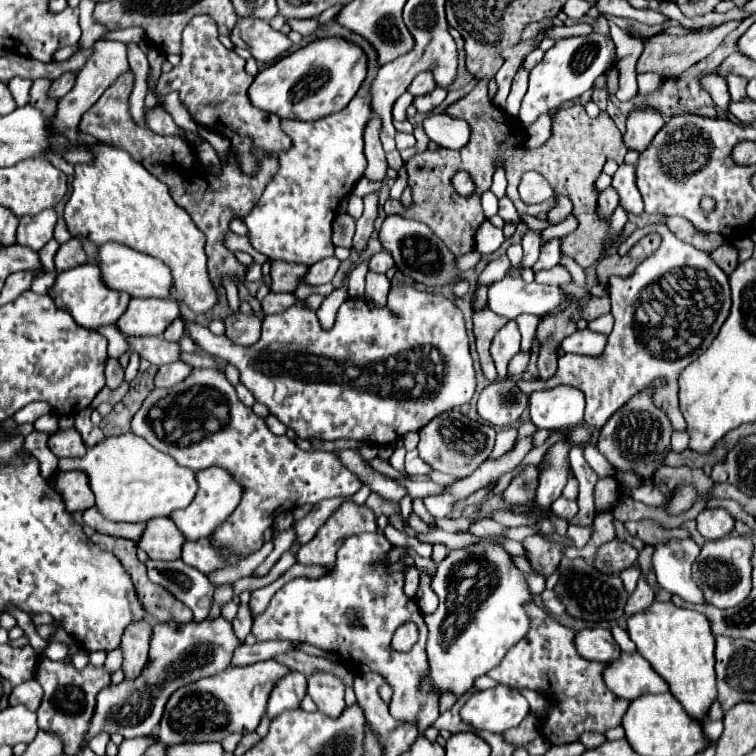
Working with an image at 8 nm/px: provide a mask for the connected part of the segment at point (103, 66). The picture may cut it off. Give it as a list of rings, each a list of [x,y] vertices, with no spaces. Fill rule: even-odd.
[[[100,39],[100,41],[94,43],[92,49],[94,49],[94,53],[92,53],[92,57],[86,61],[86,65],[80,69],[74,89],[72,89],[68,95],[64,95],[64,99],[58,101],[58,113],[56,113],[56,119],[52,121],[52,127],[56,127],[56,131],[60,131],[62,135],[68,135],[68,139],[72,139],[72,141],[78,141],[76,129],[78,129],[78,123],[80,123],[82,113],[86,113],[86,111],[100,99],[100,95],[102,95],[122,73],[130,71],[130,67],[128,67],[128,57],[126,57],[126,45],[124,45],[124,43]],[[64,119],[68,119],[70,125],[64,127]]]

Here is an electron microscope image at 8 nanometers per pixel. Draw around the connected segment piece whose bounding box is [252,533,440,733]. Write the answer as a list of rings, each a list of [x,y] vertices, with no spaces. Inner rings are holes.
[[[382,533],[348,537],[338,549],[336,565],[328,575],[320,579],[296,577],[274,593],[266,611],[256,615],[252,635],[258,641],[290,639],[310,643],[320,649],[336,651],[346,667],[350,667],[350,661],[352,665],[370,667],[392,687],[390,713],[400,721],[416,721],[422,733],[440,715],[440,695],[436,695],[434,689],[430,695],[422,689],[424,679],[430,673],[426,657],[426,627],[416,599],[406,597],[402,591],[404,575],[388,575],[386,565],[380,563],[390,549],[392,545]],[[372,563],[378,565],[372,567]],[[404,623],[414,623],[418,627],[418,641],[408,653],[394,651],[390,645],[394,631]]]

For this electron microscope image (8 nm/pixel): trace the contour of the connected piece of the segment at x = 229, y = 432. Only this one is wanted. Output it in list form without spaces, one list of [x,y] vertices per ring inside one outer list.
[[[194,369],[182,383],[170,389],[154,389],[132,417],[132,433],[144,437],[154,449],[170,455],[182,467],[188,467],[192,471],[222,467],[236,479],[236,483],[242,487],[242,501],[238,503],[236,511],[224,523],[220,523],[220,527],[214,529],[210,537],[210,543],[218,547],[218,551],[224,553],[226,557],[232,555],[232,551],[236,557],[244,557],[244,555],[248,557],[256,553],[264,545],[264,531],[272,527],[274,519],[282,511],[296,509],[304,503],[314,505],[320,503],[322,499],[334,499],[334,497],[348,499],[362,485],[356,473],[340,465],[336,453],[302,451],[286,435],[284,437],[274,435],[268,429],[266,421],[238,399],[236,389],[230,385],[226,375],[214,369]]]

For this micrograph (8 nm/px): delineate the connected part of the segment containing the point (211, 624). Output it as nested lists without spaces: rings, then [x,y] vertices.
[[[206,617],[204,621],[188,621],[188,623],[156,623],[154,635],[150,641],[150,657],[144,667],[144,671],[136,679],[124,679],[118,685],[108,685],[100,691],[96,699],[96,709],[88,725],[86,741],[90,741],[94,735],[106,731],[108,735],[120,733],[126,739],[142,737],[148,733],[154,733],[162,713],[164,705],[170,699],[170,695],[202,677],[212,677],[216,673],[226,671],[232,665],[232,655],[236,647],[240,647],[242,641],[236,637],[232,623],[224,617]]]

